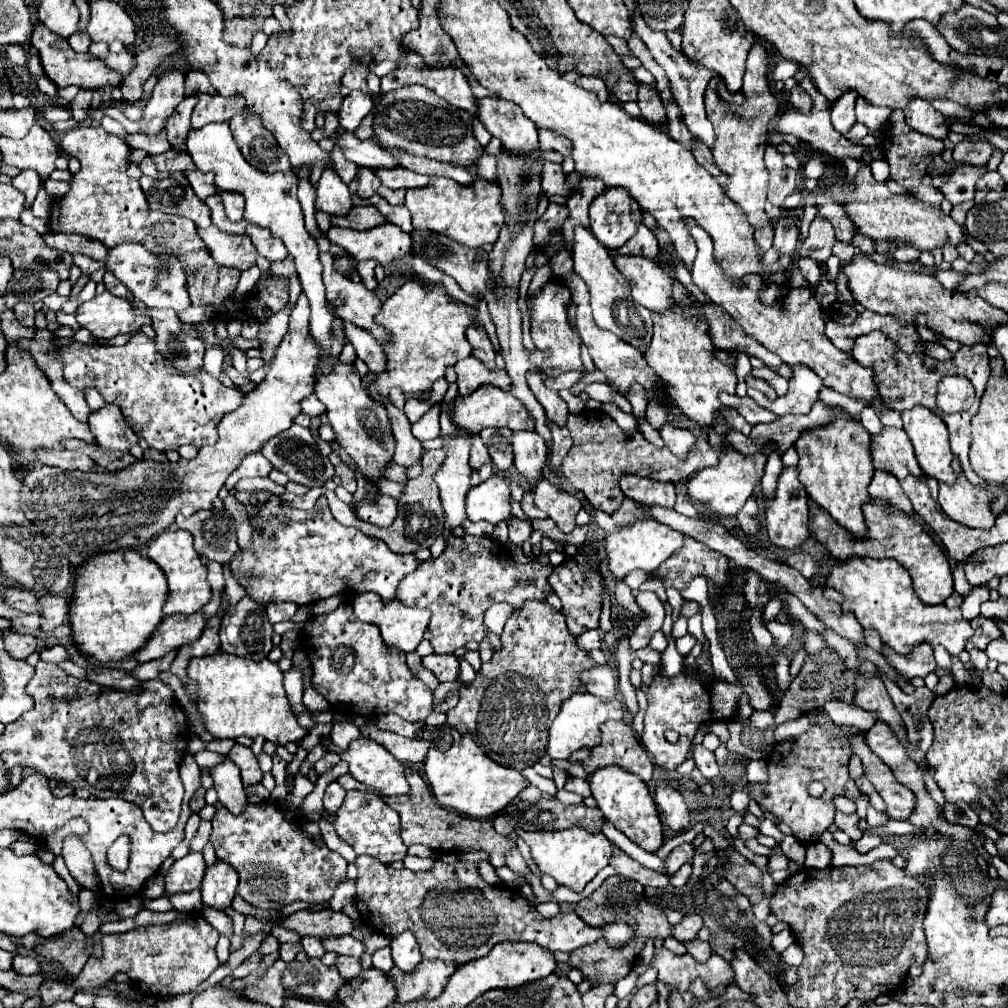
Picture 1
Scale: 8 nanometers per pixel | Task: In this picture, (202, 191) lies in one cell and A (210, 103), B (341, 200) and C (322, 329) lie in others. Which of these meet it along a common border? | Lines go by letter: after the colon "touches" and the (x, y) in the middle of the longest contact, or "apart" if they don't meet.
A: apart
B: apart
C: touches (208, 172)

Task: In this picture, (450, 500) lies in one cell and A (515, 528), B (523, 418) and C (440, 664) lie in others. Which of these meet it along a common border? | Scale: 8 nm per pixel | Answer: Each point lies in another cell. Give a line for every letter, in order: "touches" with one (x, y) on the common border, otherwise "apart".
A: apart
B: touches (466, 429)
C: apart

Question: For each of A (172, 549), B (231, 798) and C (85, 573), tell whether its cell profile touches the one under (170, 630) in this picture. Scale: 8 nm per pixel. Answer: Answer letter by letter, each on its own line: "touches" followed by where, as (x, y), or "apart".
A: touches (182, 613)
B: apart
C: touches (150, 637)

